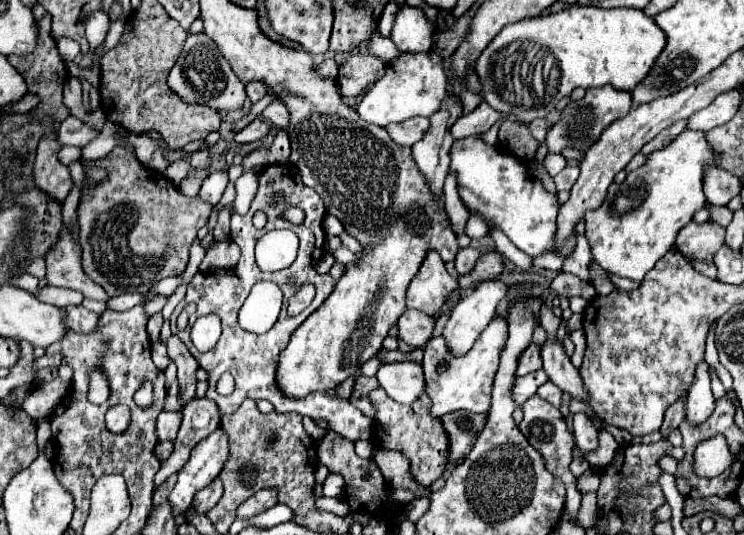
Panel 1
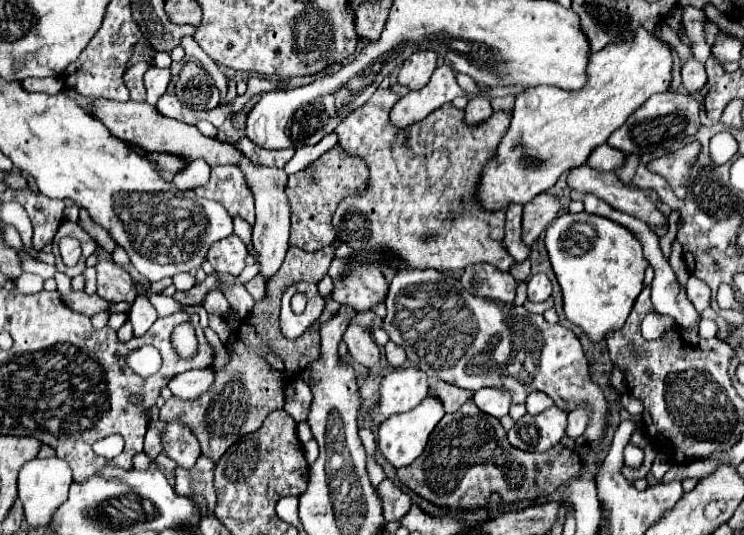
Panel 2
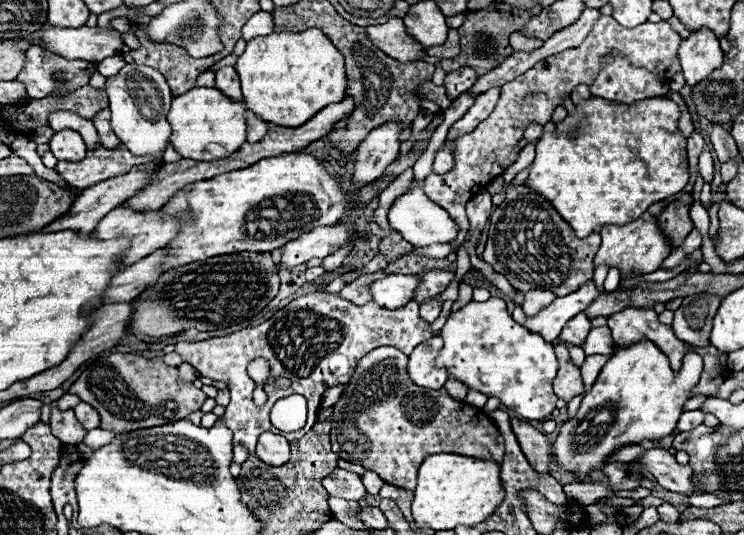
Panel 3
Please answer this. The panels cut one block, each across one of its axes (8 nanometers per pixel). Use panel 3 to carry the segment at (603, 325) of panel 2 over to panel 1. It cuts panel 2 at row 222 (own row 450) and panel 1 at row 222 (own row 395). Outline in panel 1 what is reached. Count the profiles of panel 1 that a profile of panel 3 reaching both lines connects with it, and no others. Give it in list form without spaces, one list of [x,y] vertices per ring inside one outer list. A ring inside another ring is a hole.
[[[684,128],[670,144],[646,156],[636,178],[608,188],[606,202],[586,214],[586,236],[592,258],[608,272],[640,282],[648,270],[674,246],[674,238],[696,210],[706,204],[702,192],[706,166],[716,166],[718,154],[706,142],[704,132]],[[616,202],[620,206],[616,206]]]

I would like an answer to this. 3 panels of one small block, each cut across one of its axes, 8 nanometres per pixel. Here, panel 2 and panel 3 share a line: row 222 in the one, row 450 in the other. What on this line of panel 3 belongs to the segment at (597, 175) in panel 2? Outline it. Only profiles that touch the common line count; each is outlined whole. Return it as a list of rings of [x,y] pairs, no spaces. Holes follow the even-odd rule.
[[[662,448],[646,450],[638,458],[638,462],[644,466],[644,470],[648,470],[656,478],[656,482],[660,486],[664,486],[670,492],[678,492],[684,496],[704,494],[704,490],[700,490],[692,482],[692,478],[694,478],[692,466],[680,466],[668,450],[662,450]]]

